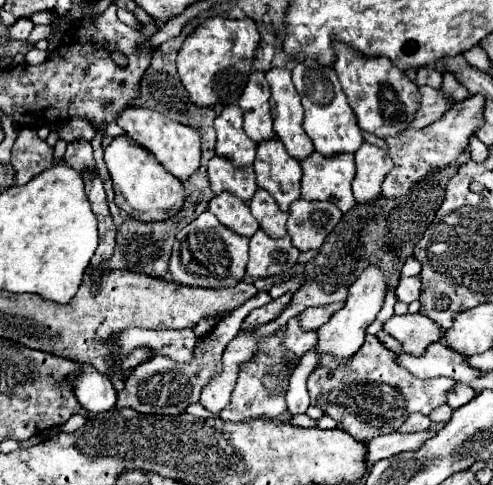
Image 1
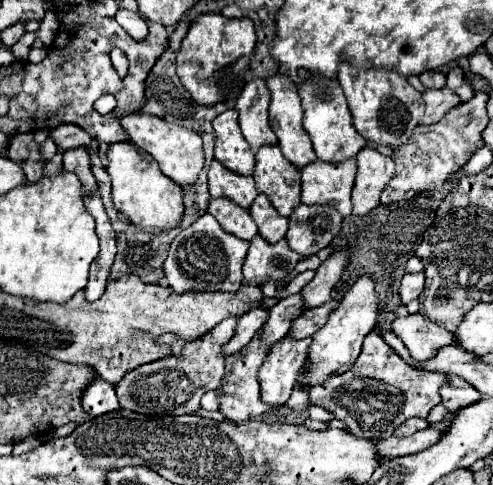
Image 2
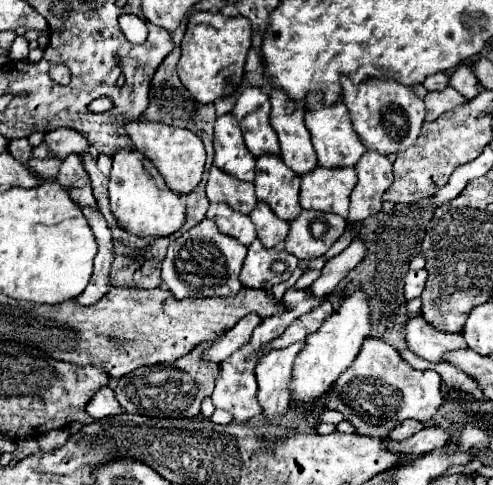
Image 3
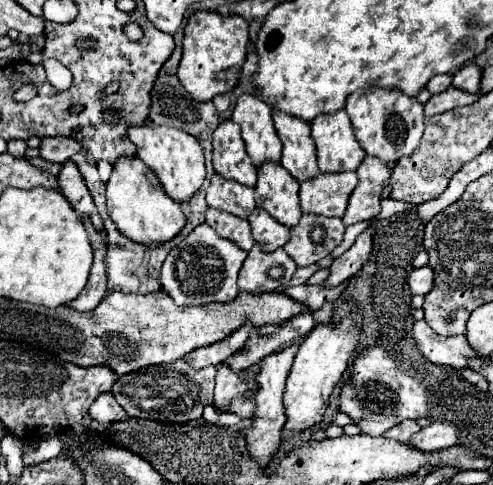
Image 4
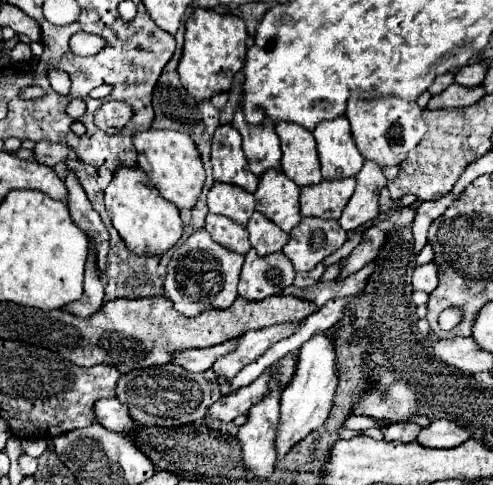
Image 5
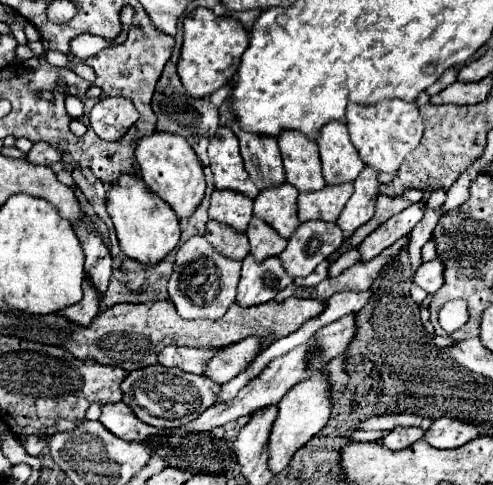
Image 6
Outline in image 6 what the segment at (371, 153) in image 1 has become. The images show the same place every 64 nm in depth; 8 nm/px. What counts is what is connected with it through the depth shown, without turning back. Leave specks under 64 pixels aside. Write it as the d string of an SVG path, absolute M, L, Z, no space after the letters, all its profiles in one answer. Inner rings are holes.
M366 166L358 178L354 180L354 194L350 196L346 208L338 216L336 224L338 228L350 236L356 228L366 224L374 216L374 206L378 198L378 172L370 166Z

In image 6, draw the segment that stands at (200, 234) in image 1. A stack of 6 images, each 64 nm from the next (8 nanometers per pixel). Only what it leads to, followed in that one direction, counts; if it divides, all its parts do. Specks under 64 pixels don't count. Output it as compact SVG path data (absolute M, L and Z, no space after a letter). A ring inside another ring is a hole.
M194 236L178 248L174 274L168 280L168 294L182 318L218 320L236 300L236 286L240 278L240 262L218 254L204 236Z

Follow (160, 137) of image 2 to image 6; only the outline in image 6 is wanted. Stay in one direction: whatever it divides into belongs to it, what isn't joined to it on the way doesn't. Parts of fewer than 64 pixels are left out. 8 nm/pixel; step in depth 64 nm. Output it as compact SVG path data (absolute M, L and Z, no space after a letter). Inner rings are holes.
M154 132L150 136L144 136L136 146L136 160L140 164L140 176L146 186L154 194L158 194L166 204L170 204L178 220L190 218L192 212L196 212L204 198L206 182L198 156L182 136L166 132Z

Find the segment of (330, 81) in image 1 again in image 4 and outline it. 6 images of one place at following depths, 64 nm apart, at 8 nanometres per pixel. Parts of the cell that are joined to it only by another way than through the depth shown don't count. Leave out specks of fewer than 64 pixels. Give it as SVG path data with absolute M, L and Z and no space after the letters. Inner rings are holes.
M346 110L312 120L312 138L318 150L320 172L356 170L364 160L364 152L354 138Z

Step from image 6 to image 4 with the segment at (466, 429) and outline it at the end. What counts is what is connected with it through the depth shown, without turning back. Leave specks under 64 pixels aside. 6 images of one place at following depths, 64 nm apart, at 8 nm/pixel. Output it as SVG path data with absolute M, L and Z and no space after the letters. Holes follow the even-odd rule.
M432 422L430 426L422 428L416 436L412 436L412 446L422 452L432 452L440 448L456 446L460 440L460 432L454 424L448 422Z

